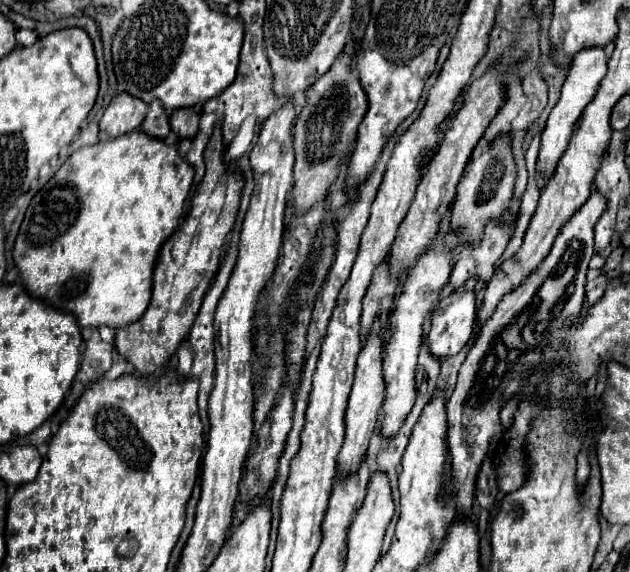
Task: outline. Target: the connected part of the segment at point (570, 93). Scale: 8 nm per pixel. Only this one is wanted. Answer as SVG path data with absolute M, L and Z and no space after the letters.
M588 49L588 51L580 51L580 55L576 55L566 81L562 85L562 95L560 101L556 103L556 107L552 109L544 133L542 133L542 145L540 145L540 155L538 155L538 173L548 179L548 175L552 175L552 171L556 169L556 159L560 159L560 155L564 153L564 147L568 147L568 139L572 137L572 127L576 123L576 119L580 117L580 111L588 105L588 99L592 99L592 95L596 95L596 87L600 83L600 79L604 77L606 71L606 55L604 49Z

